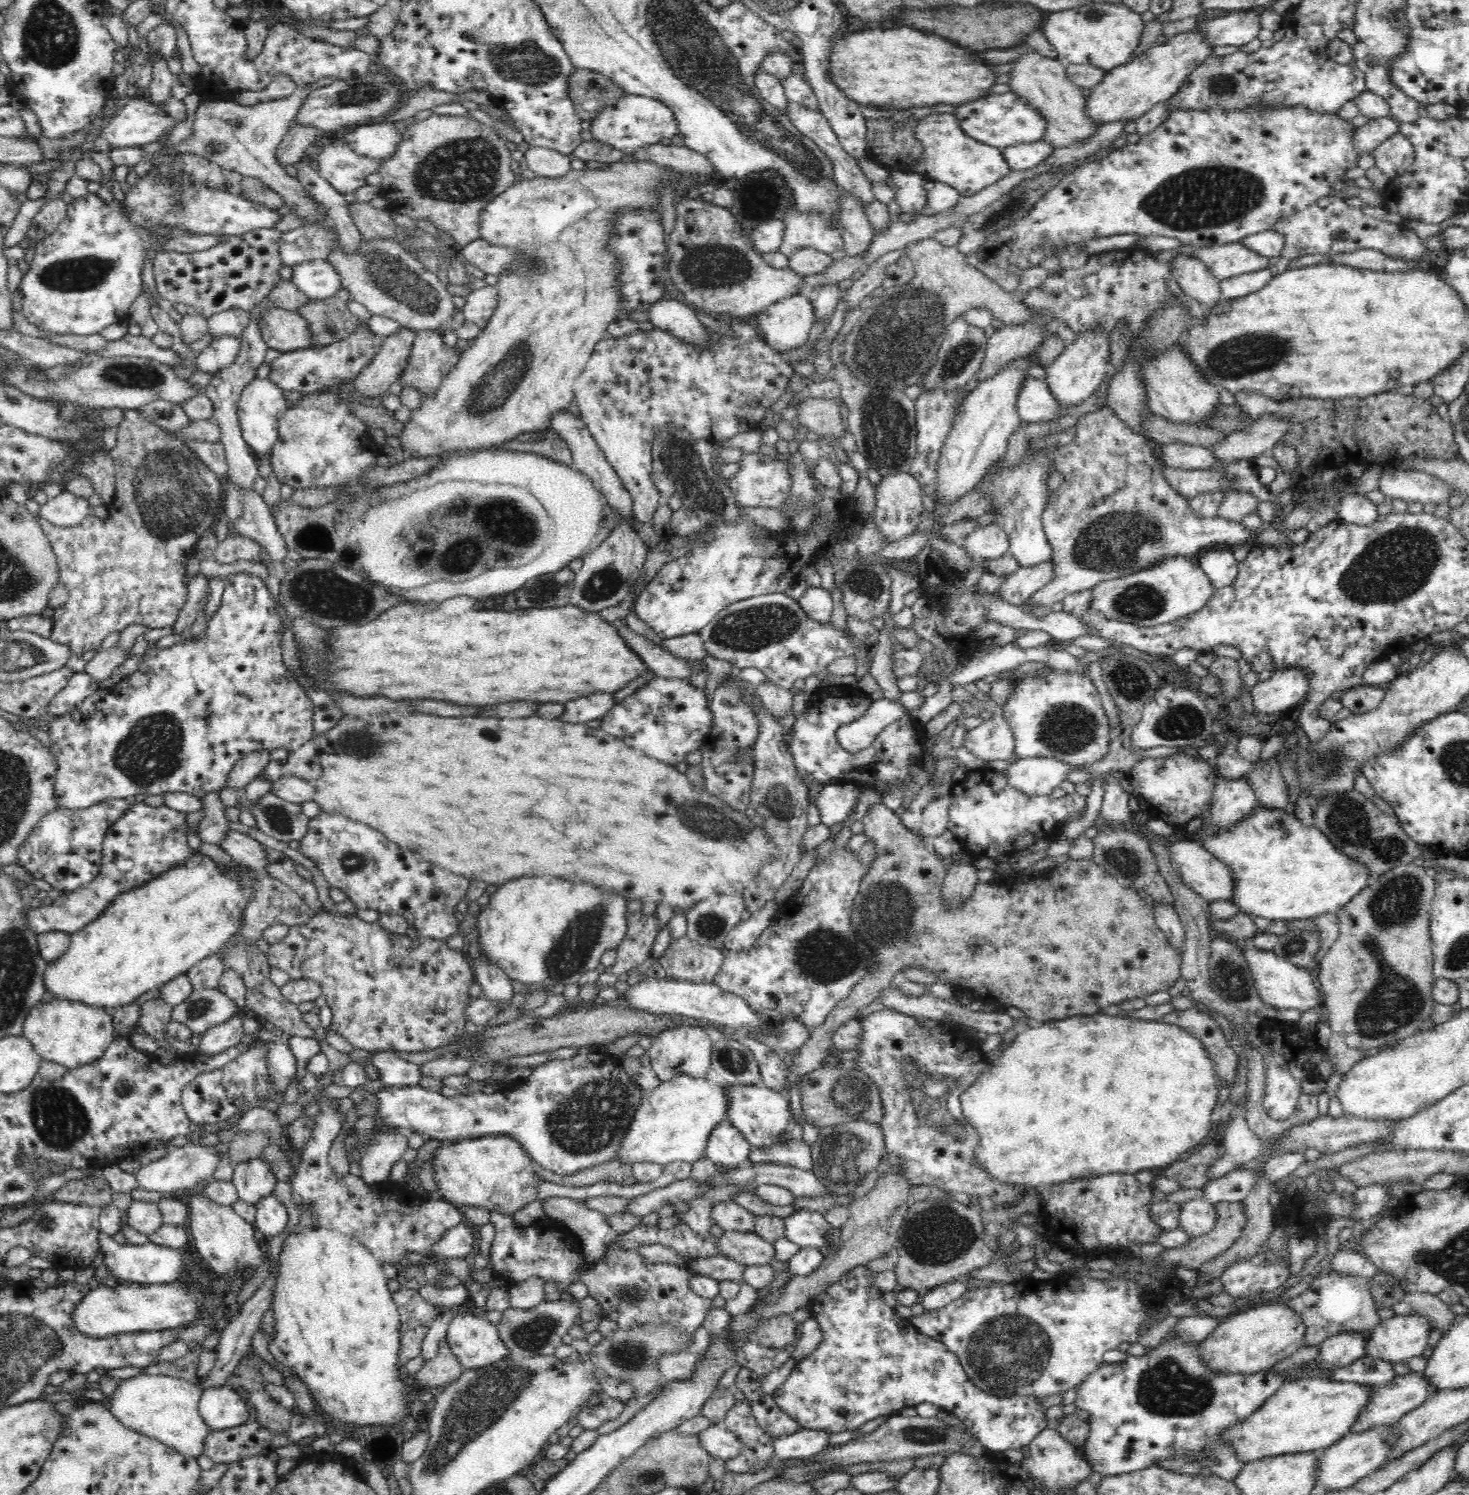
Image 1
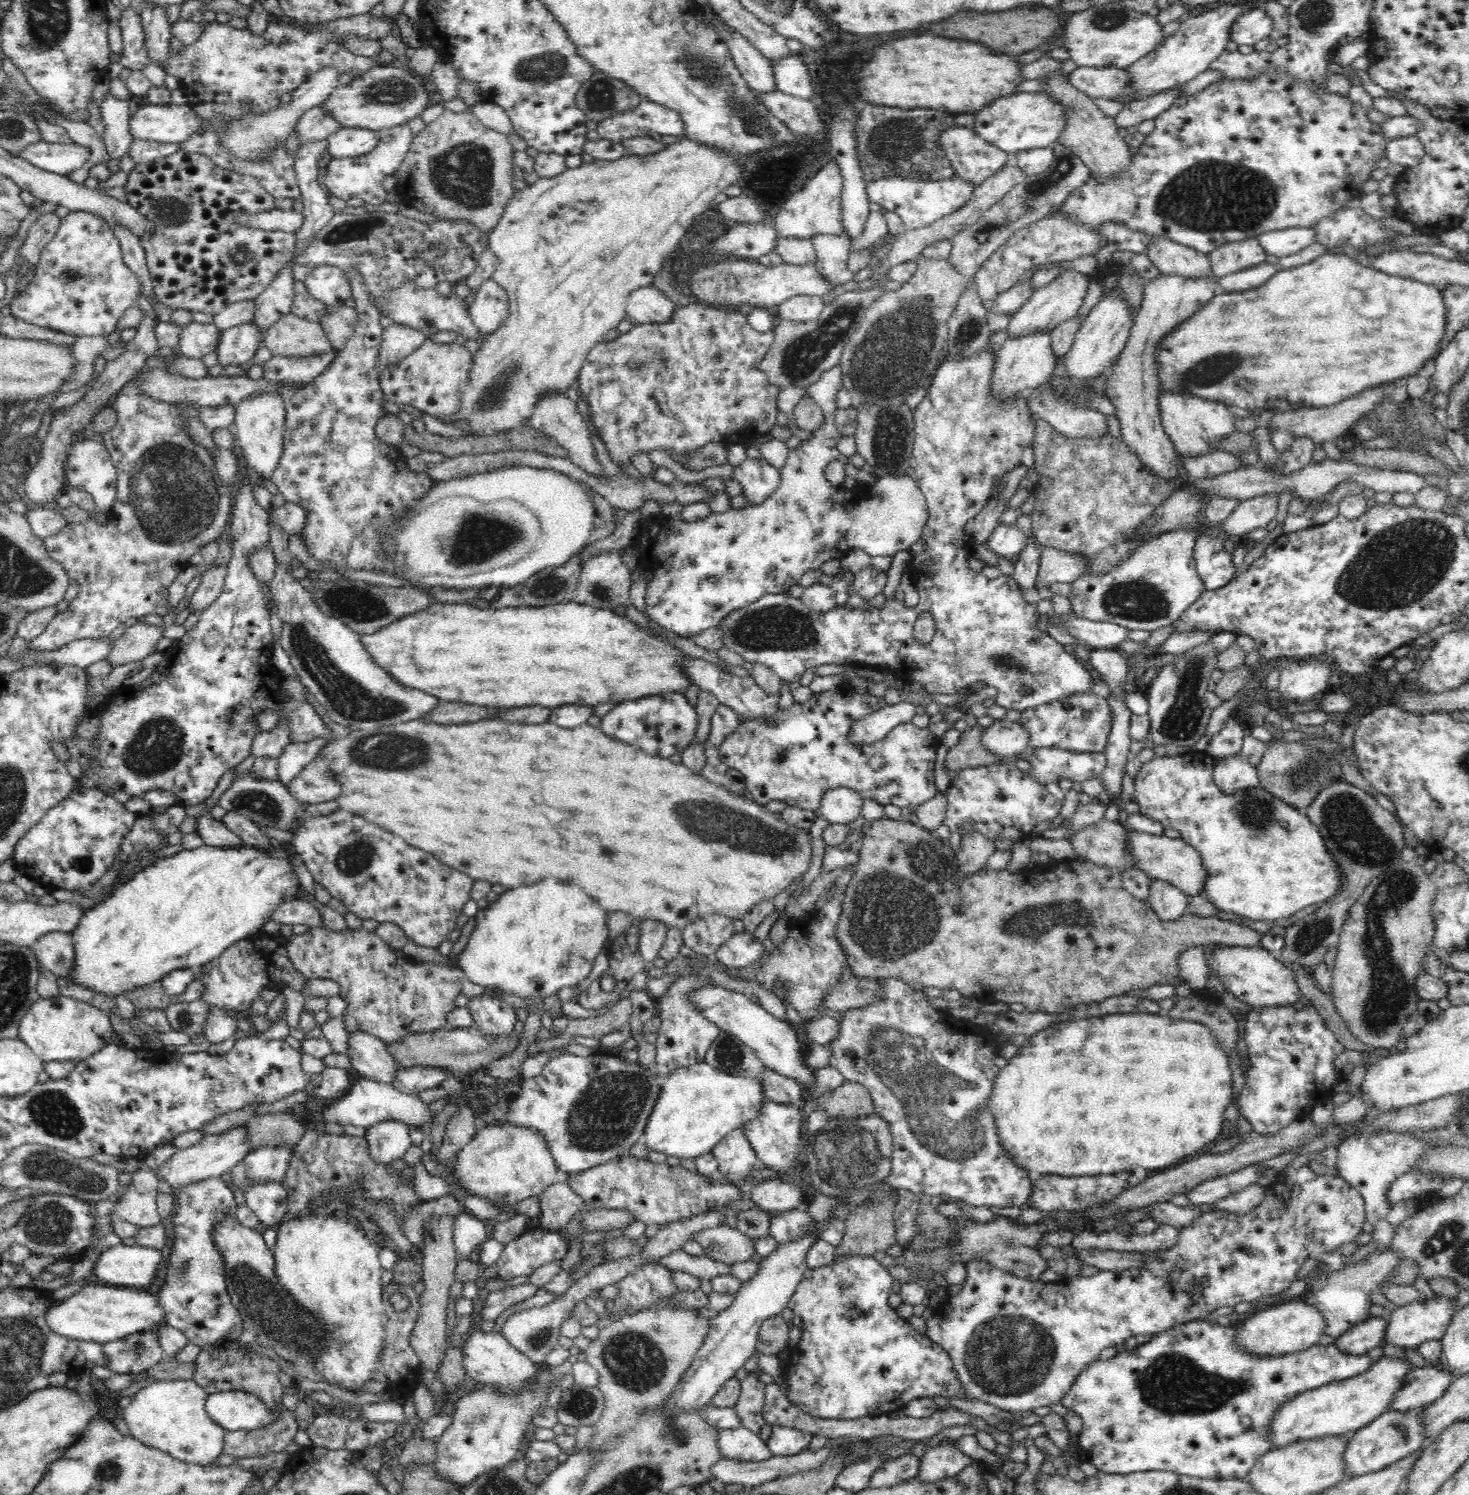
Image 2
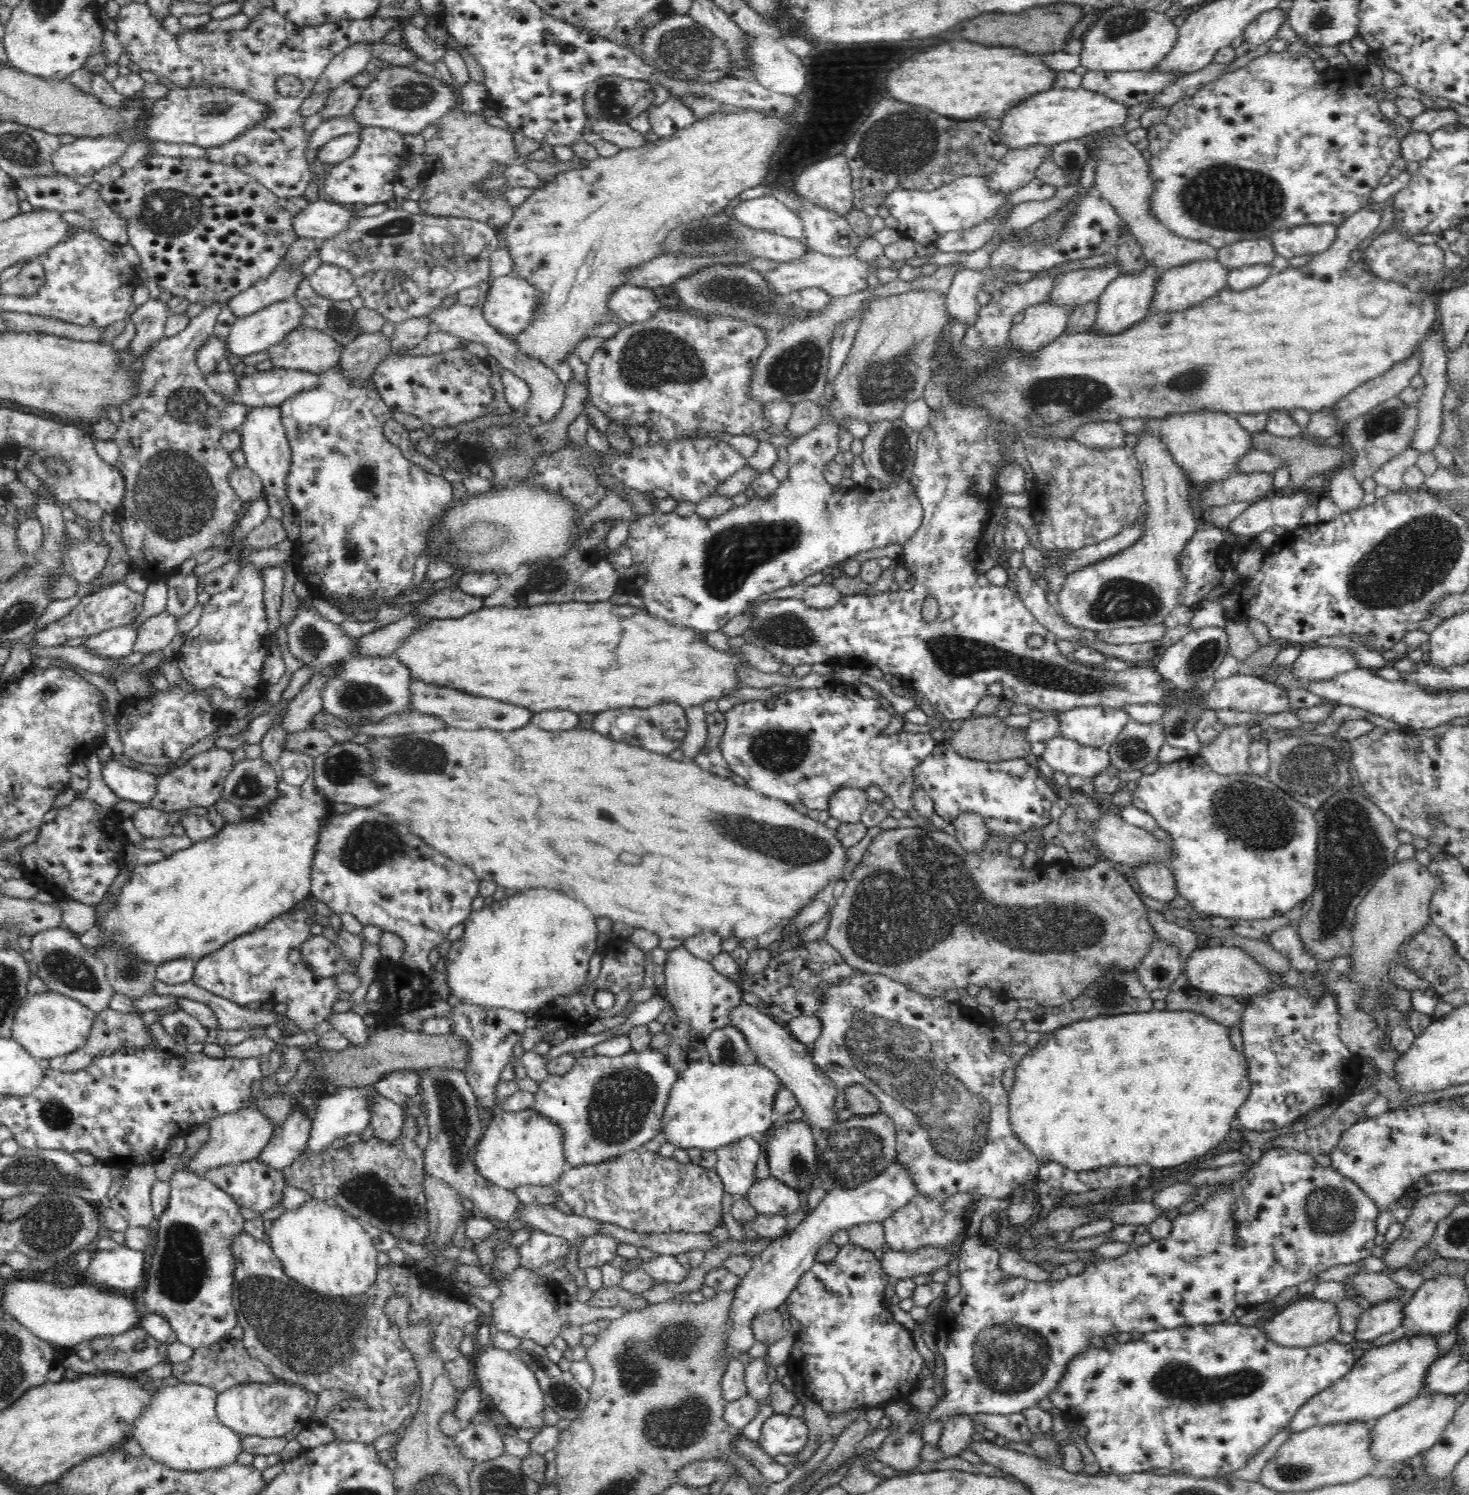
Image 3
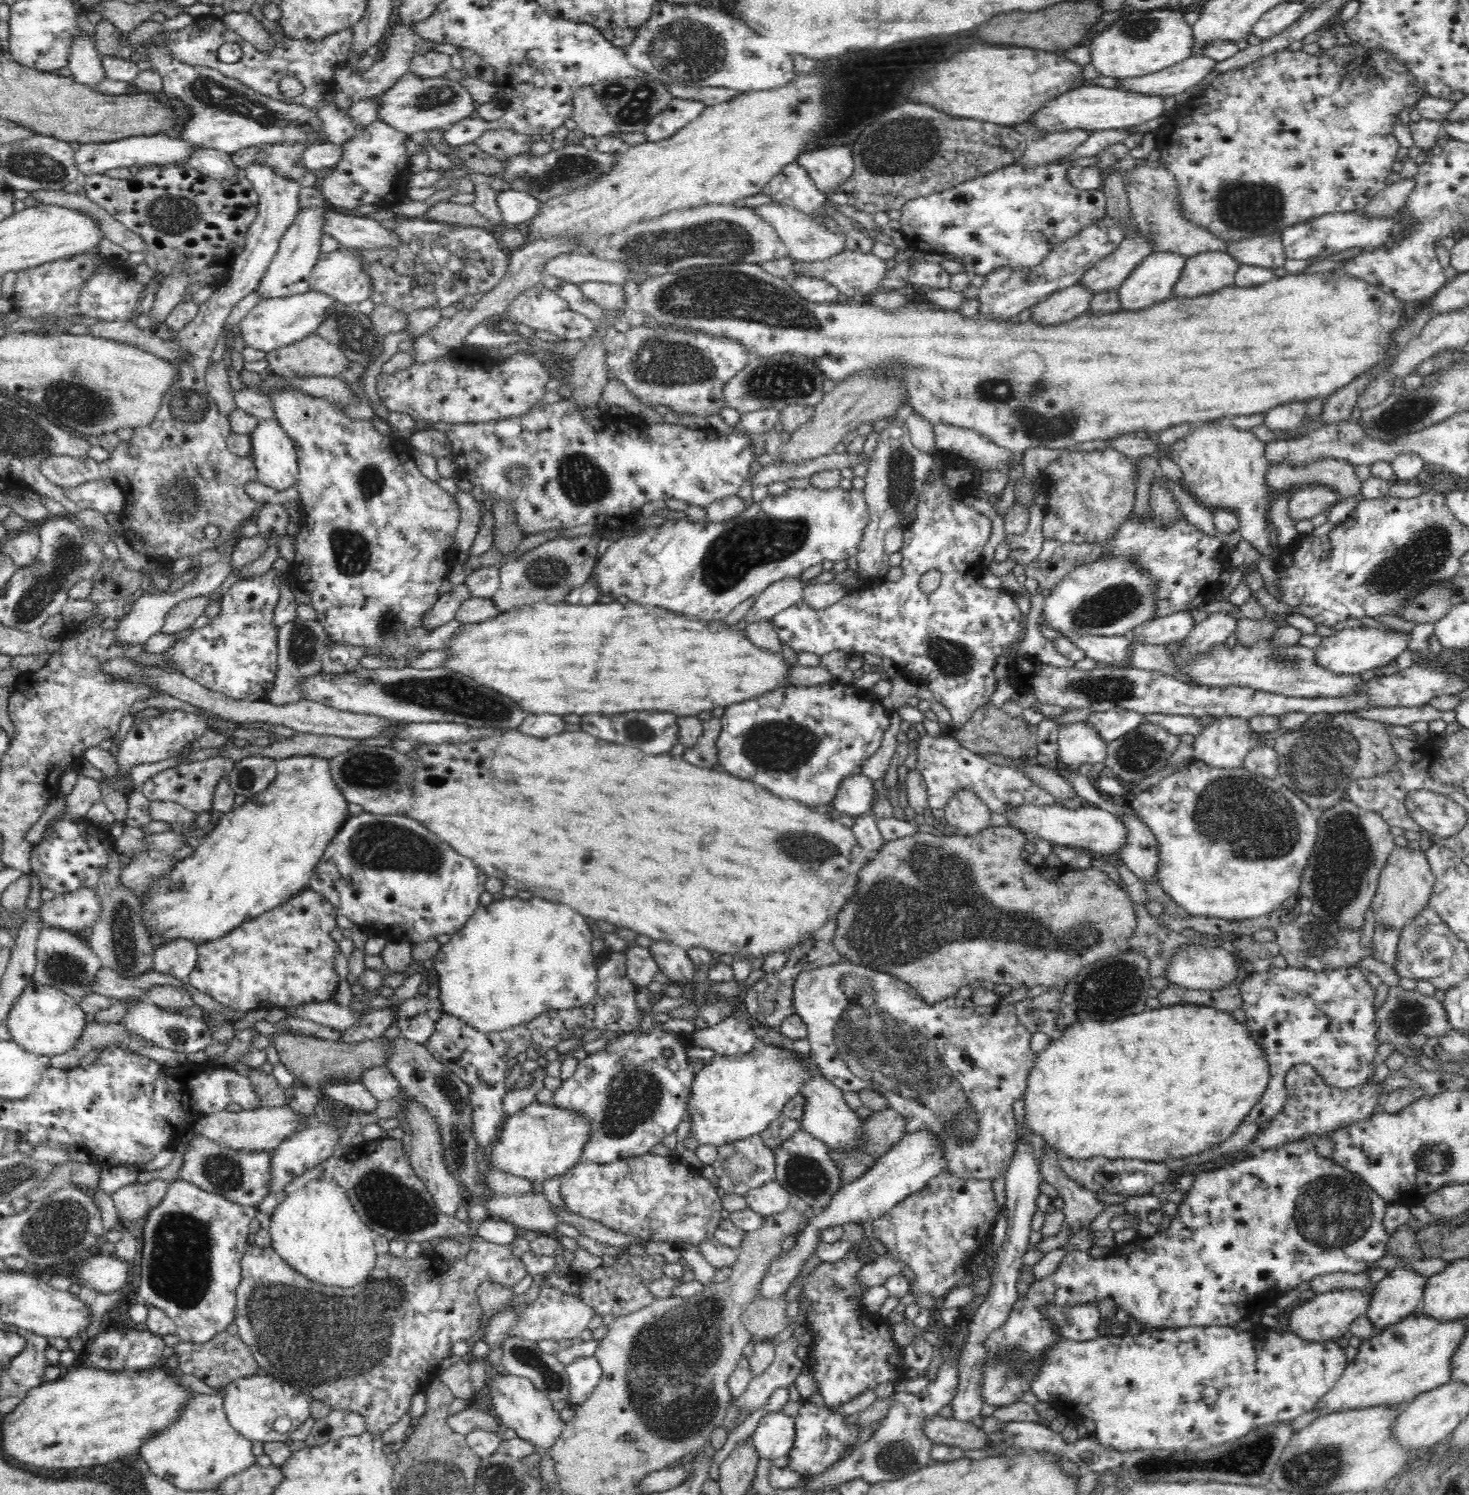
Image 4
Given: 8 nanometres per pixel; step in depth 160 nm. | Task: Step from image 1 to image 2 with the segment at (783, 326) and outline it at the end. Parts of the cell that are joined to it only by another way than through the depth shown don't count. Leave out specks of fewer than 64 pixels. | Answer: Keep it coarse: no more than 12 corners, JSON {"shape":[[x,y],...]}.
{"shape":[[798,295],[778,305],[777,320],[818,318],[822,296]]}

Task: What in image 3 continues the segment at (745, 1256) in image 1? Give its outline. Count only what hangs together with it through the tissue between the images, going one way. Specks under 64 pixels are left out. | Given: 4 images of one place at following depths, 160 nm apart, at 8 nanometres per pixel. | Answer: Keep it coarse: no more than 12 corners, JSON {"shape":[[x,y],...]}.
{"shape":[[601,1223],[596,1235],[658,1255],[710,1250],[709,1233],[642,1233]]}

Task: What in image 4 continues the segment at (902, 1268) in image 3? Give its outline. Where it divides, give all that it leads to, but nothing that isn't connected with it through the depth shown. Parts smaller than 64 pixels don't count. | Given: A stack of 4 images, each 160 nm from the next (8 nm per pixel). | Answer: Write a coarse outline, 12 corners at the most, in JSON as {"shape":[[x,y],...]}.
{"shape":[[890,1254],[860,1266],[860,1287],[882,1286],[904,1265]]}

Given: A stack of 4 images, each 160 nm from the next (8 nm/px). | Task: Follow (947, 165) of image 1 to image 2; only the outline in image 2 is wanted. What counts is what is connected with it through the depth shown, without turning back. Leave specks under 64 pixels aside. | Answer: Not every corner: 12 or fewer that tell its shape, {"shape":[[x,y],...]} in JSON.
{"shape":[[966,127],[939,144],[955,176],[978,185],[1011,154]]}

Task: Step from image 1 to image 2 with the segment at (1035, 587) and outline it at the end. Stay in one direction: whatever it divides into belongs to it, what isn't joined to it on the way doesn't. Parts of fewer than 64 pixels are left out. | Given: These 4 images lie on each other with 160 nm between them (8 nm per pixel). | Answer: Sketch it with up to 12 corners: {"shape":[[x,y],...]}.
{"shape":[[1040,545],[1038,589],[1074,583],[1091,558]]}

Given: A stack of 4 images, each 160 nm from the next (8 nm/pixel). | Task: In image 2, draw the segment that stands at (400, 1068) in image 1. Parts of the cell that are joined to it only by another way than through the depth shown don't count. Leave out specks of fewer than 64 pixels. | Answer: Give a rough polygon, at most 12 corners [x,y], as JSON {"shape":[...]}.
{"shape":[[348,1034],[351,1068],[390,1083],[399,1070],[384,1041]]}

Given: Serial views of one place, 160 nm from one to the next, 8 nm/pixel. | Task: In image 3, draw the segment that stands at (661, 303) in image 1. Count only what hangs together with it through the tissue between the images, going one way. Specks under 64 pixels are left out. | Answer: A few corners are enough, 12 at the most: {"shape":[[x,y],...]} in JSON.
{"shape":[[626,283],[608,294],[608,309],[628,325],[662,307],[653,290]]}

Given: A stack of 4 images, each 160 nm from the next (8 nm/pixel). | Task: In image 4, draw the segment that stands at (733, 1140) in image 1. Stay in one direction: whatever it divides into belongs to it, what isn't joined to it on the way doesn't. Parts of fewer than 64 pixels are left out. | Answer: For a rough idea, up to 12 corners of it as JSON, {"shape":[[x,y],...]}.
{"shape":[[761,1133],[718,1147],[715,1181],[744,1194],[776,1178]]}

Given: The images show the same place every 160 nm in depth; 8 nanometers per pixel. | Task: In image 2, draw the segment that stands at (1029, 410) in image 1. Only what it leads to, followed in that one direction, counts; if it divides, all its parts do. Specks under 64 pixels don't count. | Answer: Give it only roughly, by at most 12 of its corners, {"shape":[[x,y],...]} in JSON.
{"shape":[[1048,383],[1028,394],[1036,418],[1066,438],[1102,440],[1108,419],[1054,397]]}

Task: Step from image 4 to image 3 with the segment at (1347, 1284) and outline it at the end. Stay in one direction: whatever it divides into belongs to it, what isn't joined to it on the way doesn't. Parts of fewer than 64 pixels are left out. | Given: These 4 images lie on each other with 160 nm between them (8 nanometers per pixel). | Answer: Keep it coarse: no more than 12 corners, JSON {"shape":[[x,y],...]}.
{"shape":[[1363,1270],[1343,1283],[1371,1304],[1413,1293],[1386,1272]]}

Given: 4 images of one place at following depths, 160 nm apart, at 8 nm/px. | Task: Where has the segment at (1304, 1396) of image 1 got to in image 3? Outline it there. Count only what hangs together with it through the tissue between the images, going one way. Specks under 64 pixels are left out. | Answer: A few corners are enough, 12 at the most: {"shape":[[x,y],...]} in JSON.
{"shape":[[1437,1337],[1372,1346],[1298,1410],[1293,1433],[1382,1416],[1423,1392]]}

